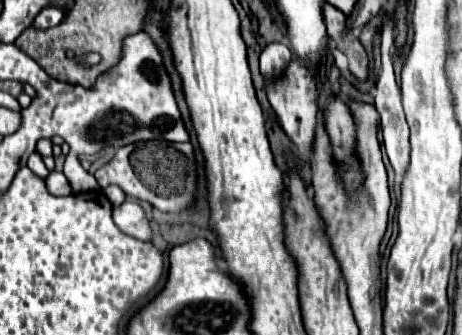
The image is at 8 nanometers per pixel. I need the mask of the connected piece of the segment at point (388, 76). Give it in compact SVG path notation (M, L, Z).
M385 20L385 28L381 32L381 58L383 58L383 70L379 74L377 80L377 88L375 88L375 108L381 116L381 126L383 126L383 140L385 140L385 150L387 156L391 160L391 166L395 170L395 174L403 174L403 170L407 168L407 158L409 158L409 126L405 122L405 112L403 112L403 104L401 104L401 88L395 82L395 74L393 74L393 62L391 62L391 50L393 50L393 26L391 20Z

